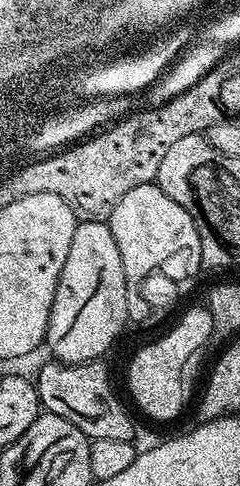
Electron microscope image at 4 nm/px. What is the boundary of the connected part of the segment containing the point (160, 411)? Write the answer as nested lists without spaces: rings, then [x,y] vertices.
[[[204,305],[193,306],[162,338],[149,342],[137,350],[129,362],[129,394],[149,418],[169,422],[181,414],[185,406],[185,369],[193,357],[213,338],[215,316]]]

